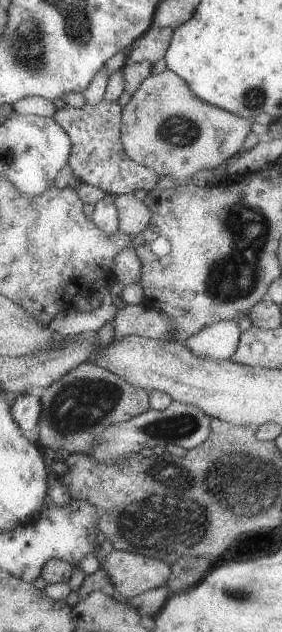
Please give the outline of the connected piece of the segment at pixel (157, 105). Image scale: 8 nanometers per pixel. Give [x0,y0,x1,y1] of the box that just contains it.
[121,68,253,184]

